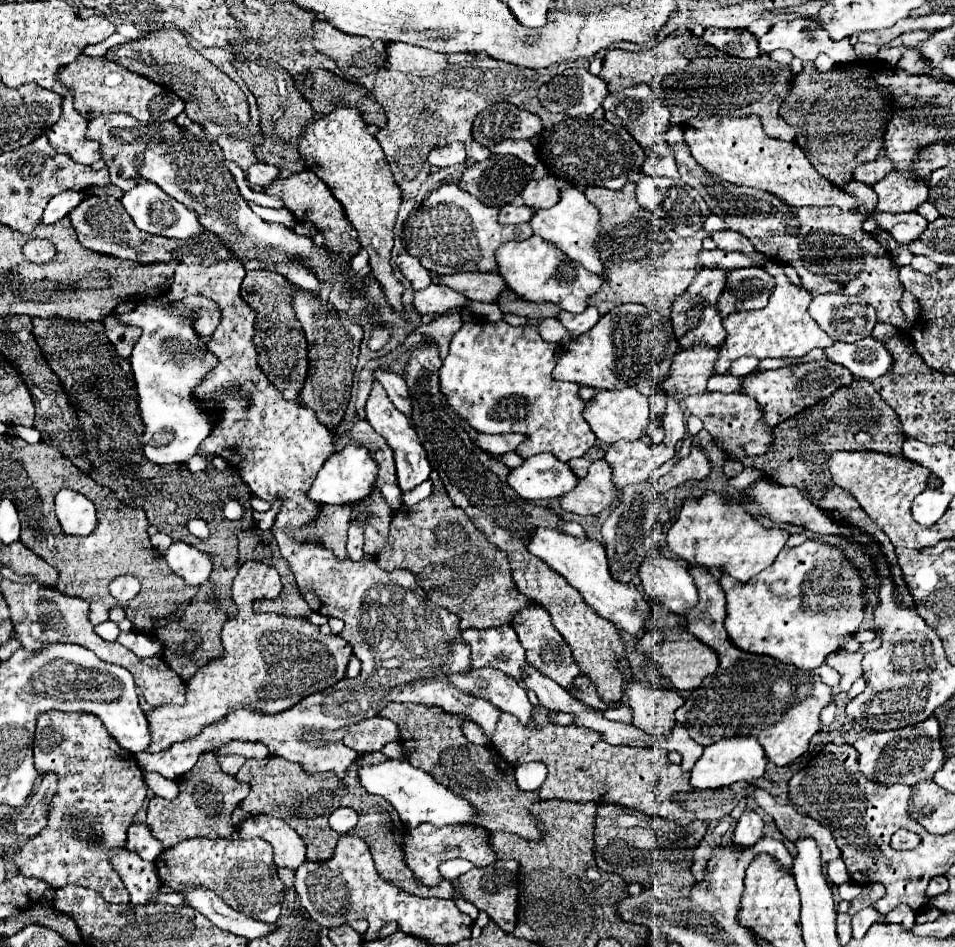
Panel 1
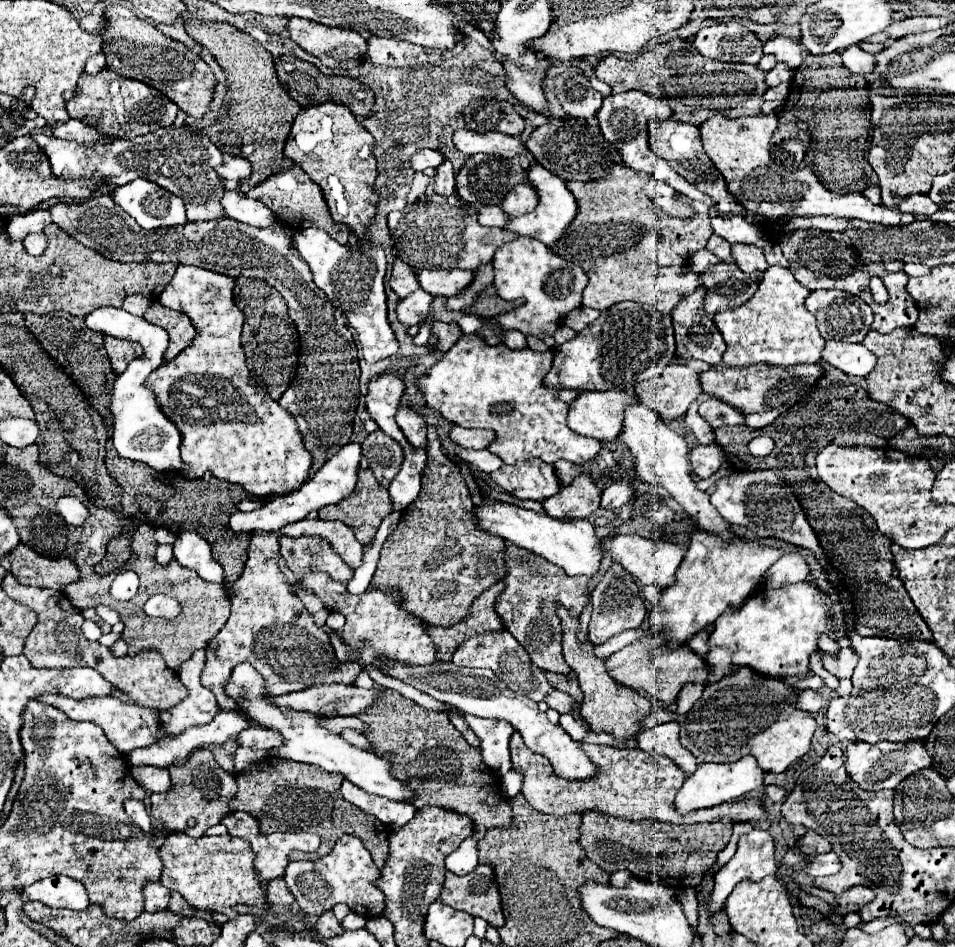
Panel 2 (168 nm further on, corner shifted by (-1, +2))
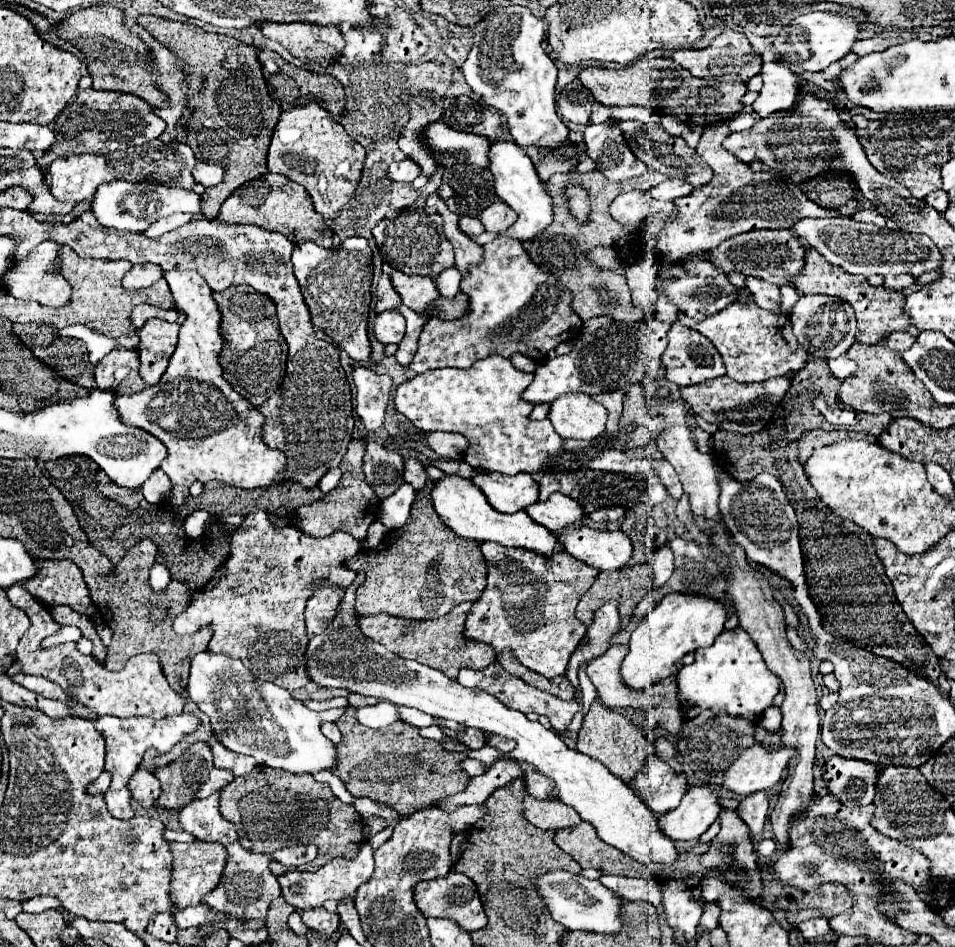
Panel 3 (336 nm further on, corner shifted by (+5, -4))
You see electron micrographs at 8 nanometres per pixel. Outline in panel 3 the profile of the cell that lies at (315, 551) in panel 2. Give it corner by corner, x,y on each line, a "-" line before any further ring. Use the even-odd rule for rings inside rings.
320,586
314,592
304,612
308,638
322,634
330,626
330,622
334,620
338,612
338,604
342,602
342,598
344,598
344,592
342,588
336,588
336,586

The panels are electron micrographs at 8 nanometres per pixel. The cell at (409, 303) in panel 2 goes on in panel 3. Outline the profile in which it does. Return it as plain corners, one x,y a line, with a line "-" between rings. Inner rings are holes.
386,310
376,316
372,334
382,344
398,344
404,338
404,330
406,330
406,320
396,310
394,312

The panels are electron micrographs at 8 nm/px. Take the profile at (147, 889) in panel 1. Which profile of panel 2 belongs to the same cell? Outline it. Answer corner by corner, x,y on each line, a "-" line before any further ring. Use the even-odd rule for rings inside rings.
148,882
144,884
144,910
146,912
158,912
166,910
168,906
168,888
164,888
160,882

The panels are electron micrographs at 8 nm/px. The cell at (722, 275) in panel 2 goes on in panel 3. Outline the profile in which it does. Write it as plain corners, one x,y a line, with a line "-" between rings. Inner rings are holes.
690,258
688,262
674,262
670,268
656,278
656,290
664,292
666,298
678,306
678,310
694,320
704,320
718,314
726,306
738,300
738,288
728,282
728,276
718,272
710,262

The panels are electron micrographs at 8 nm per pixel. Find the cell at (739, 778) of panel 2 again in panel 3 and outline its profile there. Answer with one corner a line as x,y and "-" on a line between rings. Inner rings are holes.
710,786
688,788
680,806
658,818
660,830
670,840
698,840
720,814
716,792

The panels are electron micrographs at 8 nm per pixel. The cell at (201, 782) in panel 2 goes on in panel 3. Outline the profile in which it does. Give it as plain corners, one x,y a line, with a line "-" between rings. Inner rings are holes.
196,742
186,748
178,760
156,768
154,776
160,780
162,786
162,794
156,806
166,810
184,808
188,802
192,802
194,792
206,780
212,766
214,764
210,746
204,742

